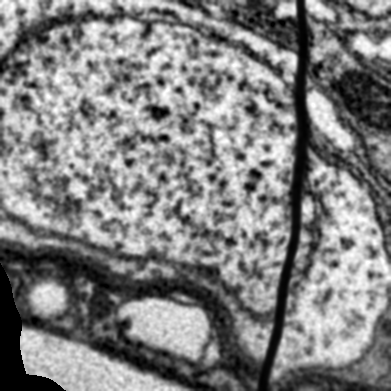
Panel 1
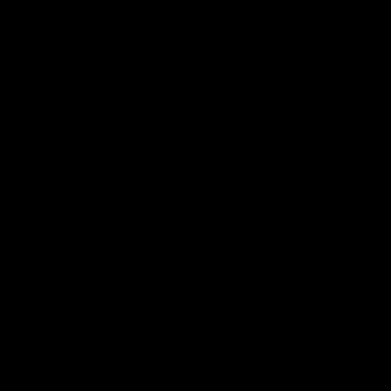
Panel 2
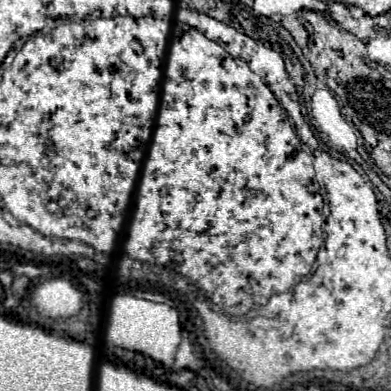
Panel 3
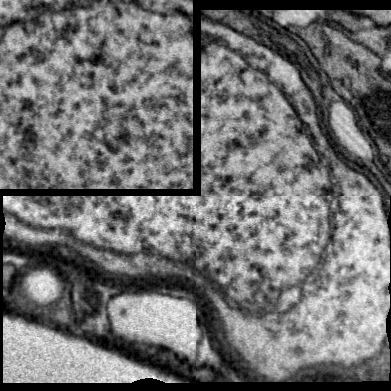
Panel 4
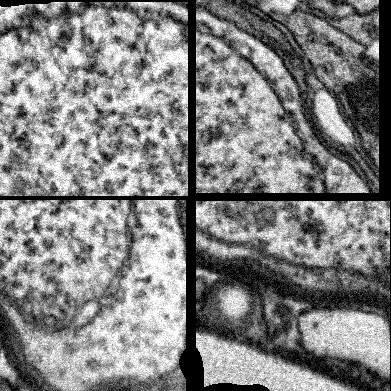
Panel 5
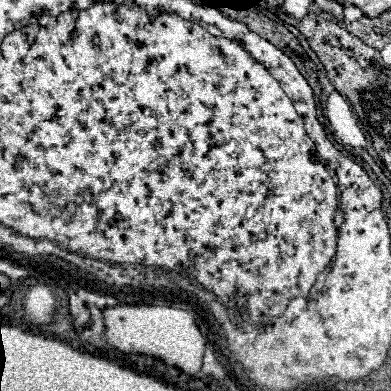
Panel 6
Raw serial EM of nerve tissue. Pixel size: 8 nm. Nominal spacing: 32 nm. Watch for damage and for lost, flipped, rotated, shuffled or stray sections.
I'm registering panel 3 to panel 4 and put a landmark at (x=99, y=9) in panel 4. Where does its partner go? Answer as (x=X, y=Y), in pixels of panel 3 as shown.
(x=118, y=19)

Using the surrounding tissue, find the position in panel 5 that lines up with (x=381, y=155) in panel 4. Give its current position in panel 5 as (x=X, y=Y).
(x=364, y=143)

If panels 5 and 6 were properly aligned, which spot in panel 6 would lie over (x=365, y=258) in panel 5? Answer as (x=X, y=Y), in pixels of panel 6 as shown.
(x=171, y=253)

